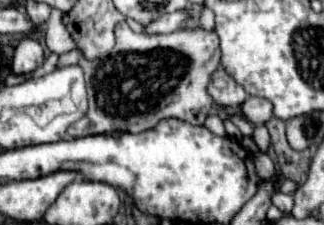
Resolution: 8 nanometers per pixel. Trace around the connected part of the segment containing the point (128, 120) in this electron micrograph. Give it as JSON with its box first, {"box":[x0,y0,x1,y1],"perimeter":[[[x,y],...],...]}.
{"box":[58,21,220,137],"perimeter":[[[122,21],[116,25],[116,45],[108,57],[102,57],[98,61],[88,61],[82,57],[78,49],[74,49],[60,55],[58,67],[66,67],[66,65],[80,65],[84,69],[86,89],[88,89],[88,111],[82,119],[78,119],[76,123],[72,123],[72,127],[68,127],[70,137],[86,137],[86,135],[98,135],[110,131],[140,133],[156,127],[162,119],[168,117],[192,125],[204,125],[214,105],[212,97],[206,93],[206,85],[210,75],[220,65],[220,47],[218,47],[218,35],[202,27],[178,29],[168,35],[140,35],[134,33],[126,21]]]}

